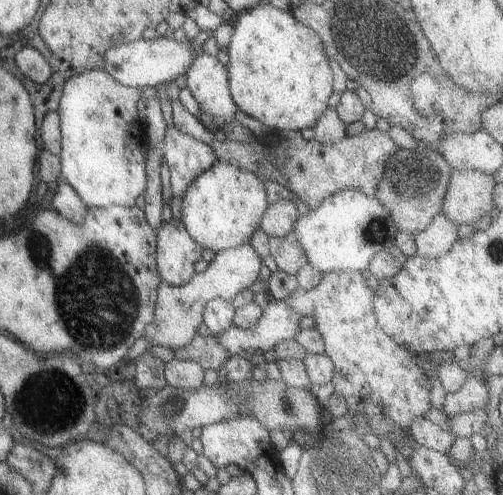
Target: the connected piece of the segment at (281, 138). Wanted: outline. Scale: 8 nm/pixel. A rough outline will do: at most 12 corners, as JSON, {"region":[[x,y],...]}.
{"region":[[375,128],[332,144],[266,130],[209,145],[217,161],[281,184],[309,210],[373,196],[398,147]]}

